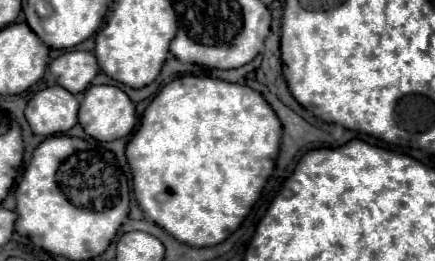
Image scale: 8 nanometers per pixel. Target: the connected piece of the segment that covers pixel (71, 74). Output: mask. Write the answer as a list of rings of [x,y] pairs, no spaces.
[[[70,50],[50,62],[50,72],[56,76],[60,86],[78,94],[84,92],[98,74],[98,62],[94,52]]]

